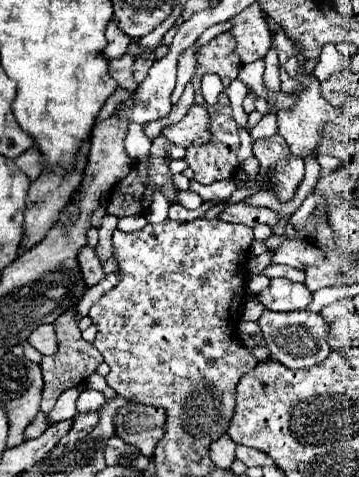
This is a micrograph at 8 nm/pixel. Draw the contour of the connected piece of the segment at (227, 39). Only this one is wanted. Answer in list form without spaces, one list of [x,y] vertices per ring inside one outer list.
[[[219,34],[209,44],[197,50],[195,54],[195,74],[191,78],[191,86],[195,88],[195,104],[205,104],[201,98],[201,78],[207,72],[215,72],[223,84],[229,84],[233,78],[237,78],[237,72],[241,68],[239,56],[233,52],[235,40],[231,34]]]

